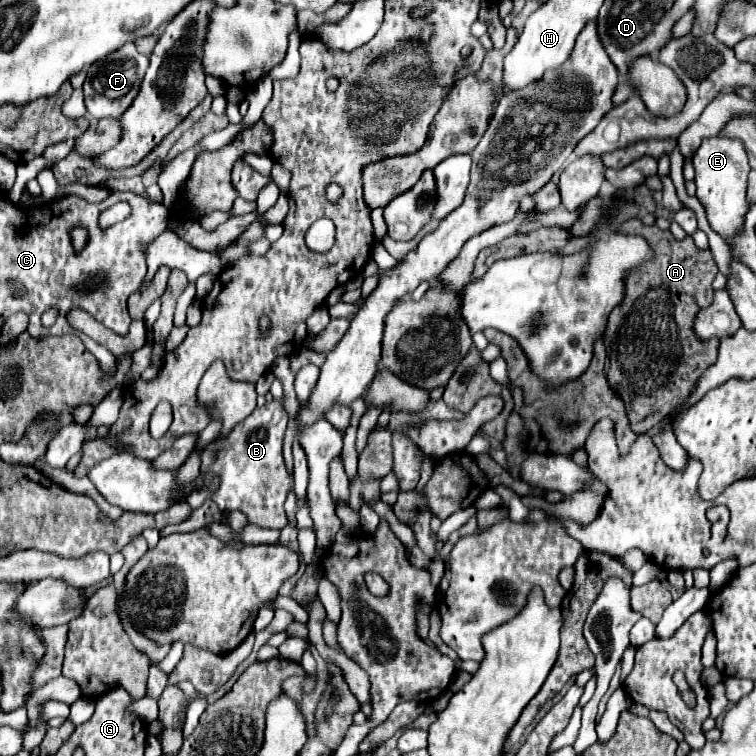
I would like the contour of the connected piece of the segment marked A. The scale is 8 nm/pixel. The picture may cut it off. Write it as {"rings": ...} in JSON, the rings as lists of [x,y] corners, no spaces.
{"rings":[[[640,219],[624,221],[618,231],[644,237],[654,253],[644,265],[630,269],[624,301],[612,309],[604,331],[608,383],[626,405],[630,429],[646,433],[690,397],[698,379],[716,361],[718,339],[698,341],[692,321],[698,307],[712,303],[712,281],[718,275],[718,265],[710,249],[698,249],[690,235],[678,241],[670,231],[642,225]]]}

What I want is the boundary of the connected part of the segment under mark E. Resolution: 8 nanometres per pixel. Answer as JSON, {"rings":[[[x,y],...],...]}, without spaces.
{"rings":[[[710,137],[710,139],[702,139],[702,145],[698,147],[698,151],[692,157],[694,161],[694,169],[696,169],[696,197],[702,201],[710,227],[722,235],[724,239],[728,239],[730,235],[734,235],[740,225],[742,219],[748,211],[748,201],[746,201],[746,183],[748,183],[748,173],[750,173],[750,165],[748,165],[748,155],[746,149],[742,145],[742,141],[738,139],[728,139],[728,137]]]}

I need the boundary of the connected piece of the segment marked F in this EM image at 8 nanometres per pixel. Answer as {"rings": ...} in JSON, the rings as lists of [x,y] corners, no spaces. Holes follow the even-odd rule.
{"rings":[[[126,43],[114,55],[104,57],[102,61],[96,61],[88,69],[88,77],[84,83],[84,97],[86,97],[86,107],[88,107],[88,117],[98,119],[98,117],[120,117],[132,99],[136,97],[140,89],[140,81],[146,73],[148,67],[148,57],[144,57],[134,43]],[[96,115],[96,117],[94,117]]]}

